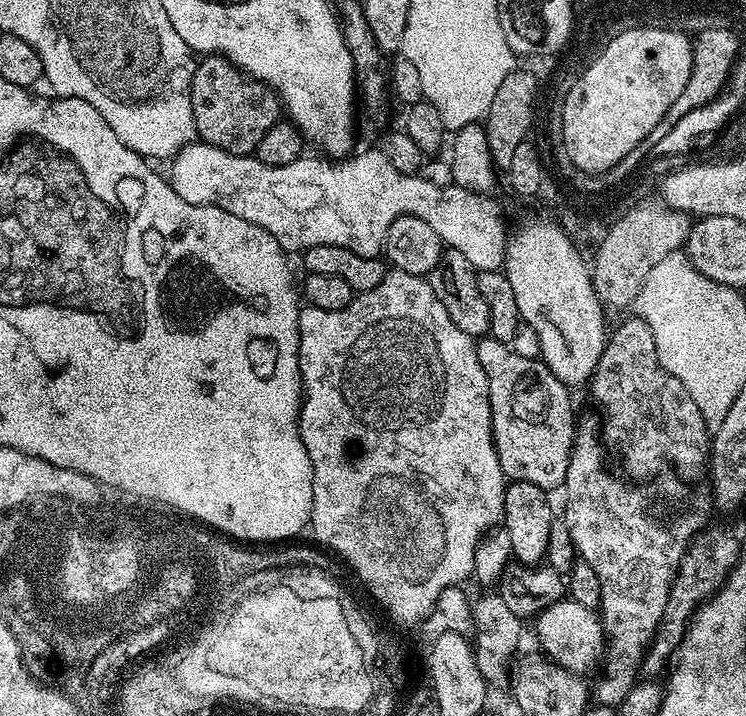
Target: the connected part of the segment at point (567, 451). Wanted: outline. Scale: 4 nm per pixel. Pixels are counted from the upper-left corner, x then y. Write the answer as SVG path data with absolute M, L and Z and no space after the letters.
M490 334L476 340L476 353L478 362L482 362L482 370L486 370L486 382L490 386L492 441L505 477L509 481L530 482L545 490L559 489L566 478L576 438L577 417L572 416L569 385L562 383L543 360L522 358L522 354L514 354L511 344L498 342Z

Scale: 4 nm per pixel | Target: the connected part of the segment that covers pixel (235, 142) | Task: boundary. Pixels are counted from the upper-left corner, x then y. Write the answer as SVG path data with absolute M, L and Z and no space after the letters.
M219 54L205 55L197 63L190 86L190 106L194 110L197 137L218 150L226 150L239 156L253 155L258 142L262 142L262 134L266 134L266 130L270 130L270 126L274 126L282 116L280 97L268 85L261 80L253 80L251 76L234 67L225 56Z

